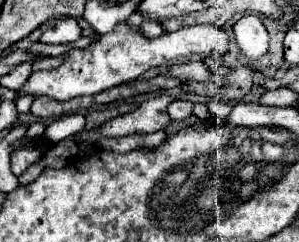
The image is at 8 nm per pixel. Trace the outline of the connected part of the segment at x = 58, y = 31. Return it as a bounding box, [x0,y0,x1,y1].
[40,18,82,44]

